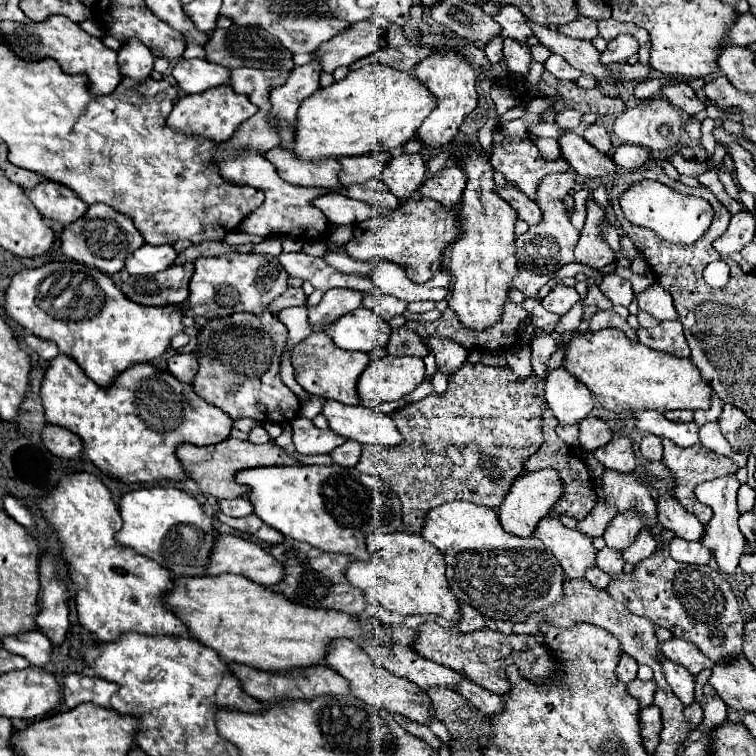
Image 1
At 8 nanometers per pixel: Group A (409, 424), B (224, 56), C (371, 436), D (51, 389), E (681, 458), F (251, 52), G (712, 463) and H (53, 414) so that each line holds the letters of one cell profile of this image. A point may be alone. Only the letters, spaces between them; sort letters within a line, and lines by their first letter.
A
B F
C
D H
E G

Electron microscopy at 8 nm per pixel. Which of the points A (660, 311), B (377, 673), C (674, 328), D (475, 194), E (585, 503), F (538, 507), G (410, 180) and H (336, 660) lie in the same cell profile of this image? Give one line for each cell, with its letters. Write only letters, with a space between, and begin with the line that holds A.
A
B H
C
D
E
F
G

